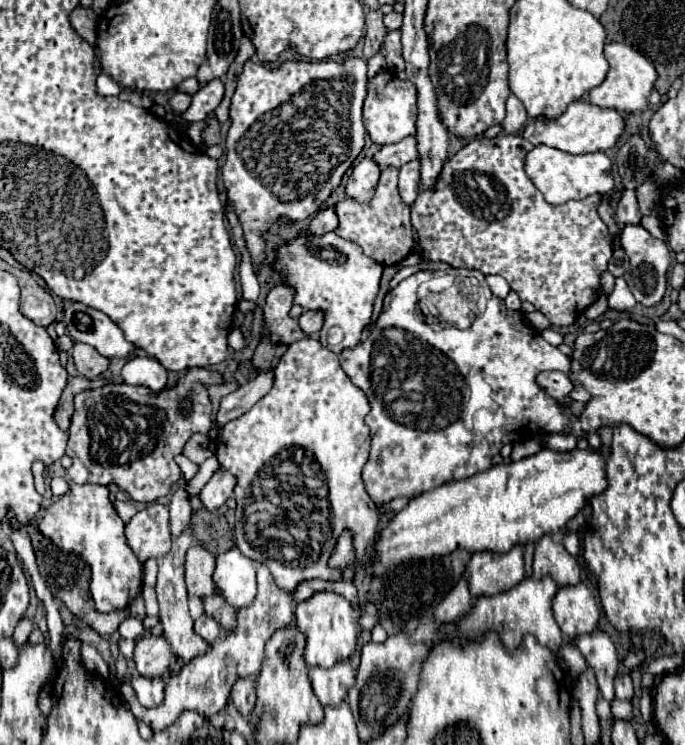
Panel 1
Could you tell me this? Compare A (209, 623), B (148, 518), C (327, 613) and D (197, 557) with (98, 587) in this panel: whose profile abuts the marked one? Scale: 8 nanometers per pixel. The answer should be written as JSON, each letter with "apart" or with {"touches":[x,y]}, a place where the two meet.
{"A":"apart","B":{"touches":[130,546]},"C":"apart","D":"apart"}

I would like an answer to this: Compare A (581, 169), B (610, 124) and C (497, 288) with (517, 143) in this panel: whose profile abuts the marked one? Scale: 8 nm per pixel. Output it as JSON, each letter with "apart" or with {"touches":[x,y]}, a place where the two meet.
{"A":{"touches":[542,193]},"B":{"touches":[526,139]},"C":{"touches":[500,276]}}

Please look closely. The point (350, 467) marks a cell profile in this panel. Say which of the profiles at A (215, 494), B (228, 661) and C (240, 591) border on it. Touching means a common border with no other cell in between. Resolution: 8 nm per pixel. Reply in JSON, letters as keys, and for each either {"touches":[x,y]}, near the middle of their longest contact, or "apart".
{"A":{"touches":[234,476]},"B":{"touches":[273,578]},"C":{"touches":[244,554]}}

